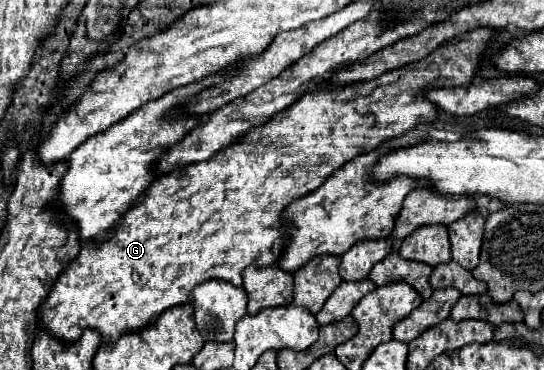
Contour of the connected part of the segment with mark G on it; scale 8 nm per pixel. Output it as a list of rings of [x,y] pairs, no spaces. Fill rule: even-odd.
[[[473,29],[473,31],[467,31],[463,33],[463,39],[461,37],[455,37],[443,45],[437,47],[437,51],[431,51],[427,59],[421,59],[419,63],[411,63],[411,65],[405,65],[401,69],[393,69],[389,73],[383,73],[371,81],[361,81],[361,83],[351,83],[351,85],[345,85],[345,87],[333,87],[333,89],[315,89],[315,91],[309,91],[305,93],[299,101],[295,101],[291,107],[279,111],[277,115],[273,115],[269,121],[265,121],[263,125],[257,125],[257,127],[251,127],[239,141],[223,147],[221,151],[217,151],[211,159],[207,161],[201,161],[201,163],[191,163],[187,167],[181,167],[177,171],[171,171],[171,173],[165,173],[165,175],[159,175],[143,195],[139,195],[139,199],[135,199],[135,205],[131,205],[123,215],[121,219],[109,229],[109,235],[101,241],[85,241],[81,245],[81,251],[79,255],[69,263],[69,267],[65,271],[61,271],[57,283],[53,285],[49,297],[41,303],[37,315],[41,319],[41,325],[45,327],[45,331],[49,331],[51,337],[59,339],[59,341],[65,341],[65,343],[75,343],[79,341],[79,337],[83,335],[85,329],[93,329],[101,335],[101,339],[105,343],[113,343],[117,339],[121,339],[121,335],[125,333],[133,333],[133,331],[141,331],[145,329],[147,325],[151,325],[165,309],[173,307],[173,305],[183,305],[183,303],[191,303],[191,293],[197,285],[201,283],[207,283],[211,279],[221,279],[221,281],[227,281],[227,283],[233,283],[235,287],[241,287],[243,283],[243,271],[245,267],[249,265],[273,265],[281,251],[283,251],[283,231],[281,231],[281,211],[289,205],[289,201],[295,201],[311,191],[315,191],[317,187],[321,187],[321,183],[325,183],[325,179],[337,171],[343,163],[347,163],[349,159],[357,157],[357,155],[365,155],[373,149],[377,149],[385,139],[389,137],[401,137],[403,133],[407,133],[411,127],[415,125],[421,125],[421,123],[431,123],[437,115],[437,107],[433,103],[429,103],[425,99],[425,91],[433,89],[433,87],[457,87],[457,85],[469,85],[471,83],[471,77],[473,73],[477,71],[477,63],[479,63],[479,57],[483,53],[483,49],[487,47],[489,39],[495,35],[493,29]]]

